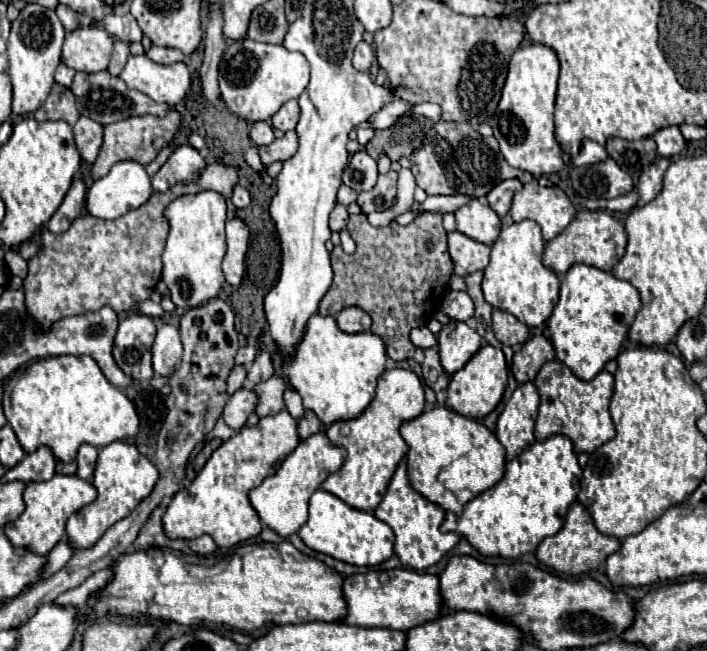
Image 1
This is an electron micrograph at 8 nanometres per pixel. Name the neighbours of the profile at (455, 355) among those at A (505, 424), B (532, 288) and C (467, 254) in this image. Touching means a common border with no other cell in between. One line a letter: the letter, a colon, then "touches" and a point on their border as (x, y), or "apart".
A: apart
B: apart
C: apart

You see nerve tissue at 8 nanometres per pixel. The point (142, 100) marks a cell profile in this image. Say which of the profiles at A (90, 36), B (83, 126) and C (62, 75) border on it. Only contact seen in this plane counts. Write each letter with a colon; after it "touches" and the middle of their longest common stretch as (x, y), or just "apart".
A: touches (91, 72)
B: touches (92, 119)
C: touches (72, 80)

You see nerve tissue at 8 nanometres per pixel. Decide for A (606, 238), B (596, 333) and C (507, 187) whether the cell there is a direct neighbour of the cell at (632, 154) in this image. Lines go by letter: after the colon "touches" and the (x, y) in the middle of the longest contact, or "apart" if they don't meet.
A: apart
B: apart
C: apart

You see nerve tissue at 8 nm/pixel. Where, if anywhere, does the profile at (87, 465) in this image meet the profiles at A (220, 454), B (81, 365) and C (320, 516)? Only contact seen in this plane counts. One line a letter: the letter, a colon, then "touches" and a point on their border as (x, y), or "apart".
A: apart
B: touches (81, 445)
C: apart

